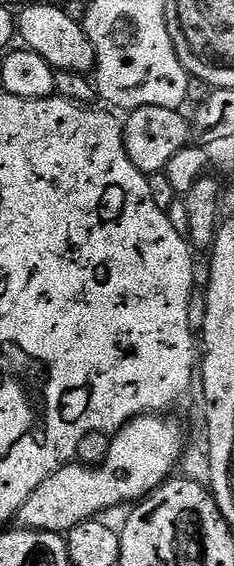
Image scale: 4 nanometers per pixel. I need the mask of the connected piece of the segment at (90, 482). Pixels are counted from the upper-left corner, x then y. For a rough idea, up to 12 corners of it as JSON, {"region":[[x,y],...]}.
{"region":[[152,413],[111,437],[101,466],[67,464],[17,521],[65,535],[179,469],[181,424]]}

